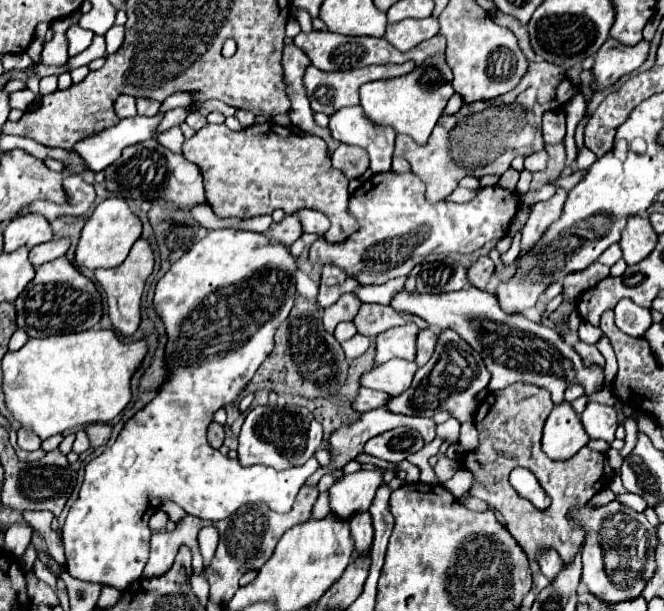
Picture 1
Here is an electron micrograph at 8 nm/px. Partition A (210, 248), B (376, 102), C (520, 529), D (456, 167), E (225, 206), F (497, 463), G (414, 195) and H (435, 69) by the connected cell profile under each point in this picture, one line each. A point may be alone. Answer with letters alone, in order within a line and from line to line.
A
B H
C F
D
E
G

